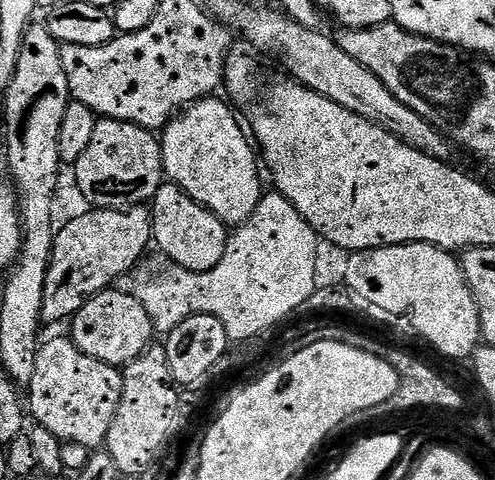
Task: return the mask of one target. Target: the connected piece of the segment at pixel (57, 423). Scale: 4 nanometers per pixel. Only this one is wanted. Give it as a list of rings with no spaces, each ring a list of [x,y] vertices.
[[[46,338],[35,357],[35,377],[31,377],[27,388],[27,411],[36,426],[47,429],[47,433],[60,439],[62,443],[78,443],[97,449],[104,444],[111,429],[111,421],[115,417],[115,409],[119,409],[119,397],[122,393],[123,374],[118,368],[95,357],[87,357],[87,353],[78,349],[72,338]]]

